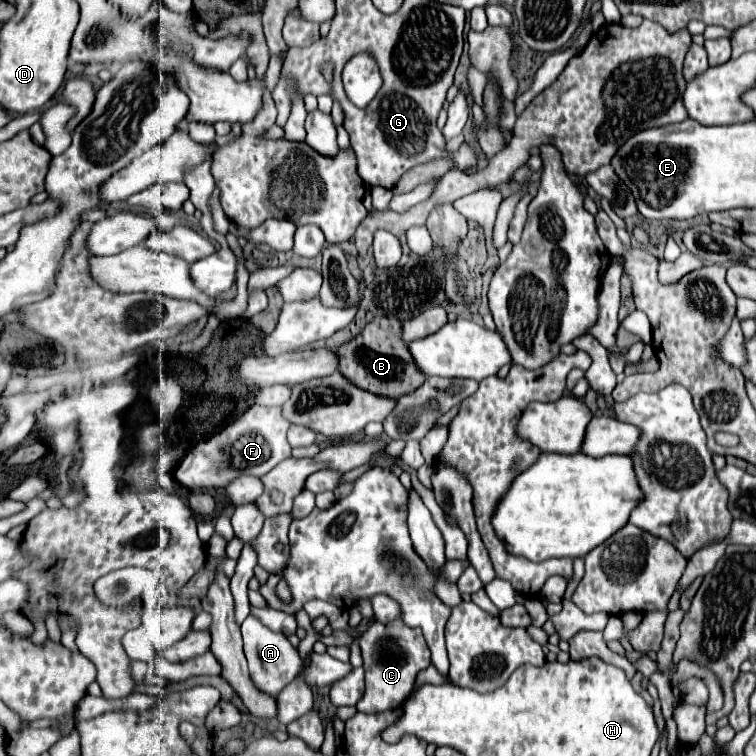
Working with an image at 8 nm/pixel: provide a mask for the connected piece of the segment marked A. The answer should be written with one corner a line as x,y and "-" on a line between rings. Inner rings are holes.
248,617
242,625
242,639
244,639
244,655
248,659
248,669
254,685
268,693
278,695
302,669
302,659
298,651
292,647
292,643
282,633
270,631
266,625
262,625
256,617

